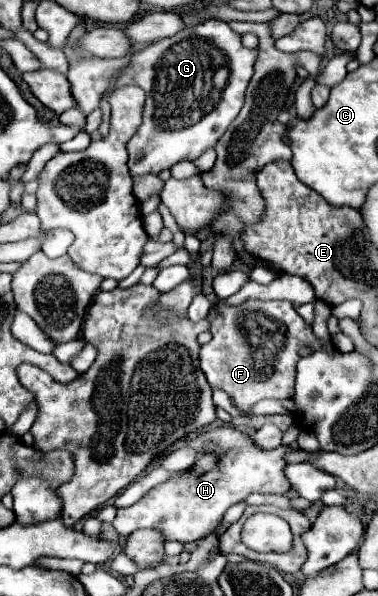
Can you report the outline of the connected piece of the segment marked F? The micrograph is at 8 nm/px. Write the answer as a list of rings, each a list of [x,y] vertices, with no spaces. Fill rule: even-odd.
[[[216,301],[216,315],[210,323],[212,341],[200,349],[200,367],[210,383],[226,391],[232,403],[248,413],[248,409],[260,399],[290,399],[294,395],[296,363],[300,359],[298,349],[302,345],[314,351],[324,349],[314,337],[302,317],[294,311],[290,301],[246,301],[232,307],[224,301]],[[262,353],[262,359],[254,355]]]

